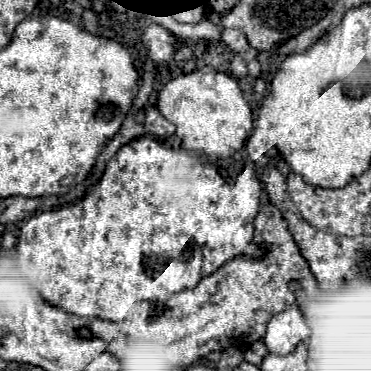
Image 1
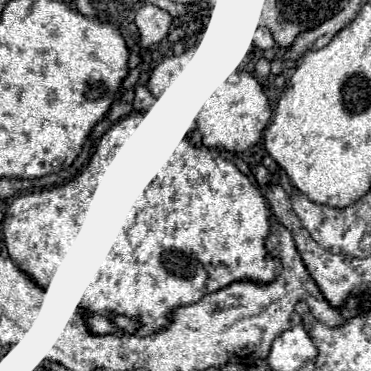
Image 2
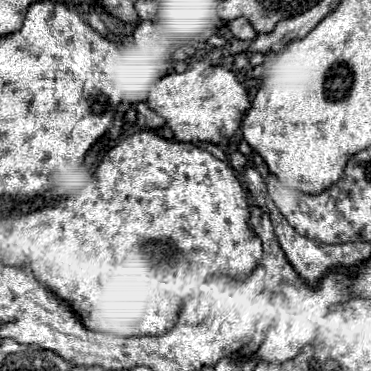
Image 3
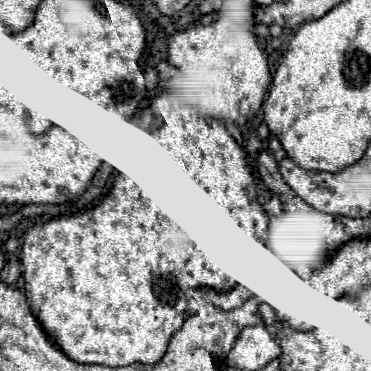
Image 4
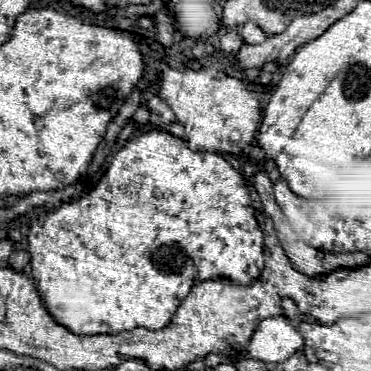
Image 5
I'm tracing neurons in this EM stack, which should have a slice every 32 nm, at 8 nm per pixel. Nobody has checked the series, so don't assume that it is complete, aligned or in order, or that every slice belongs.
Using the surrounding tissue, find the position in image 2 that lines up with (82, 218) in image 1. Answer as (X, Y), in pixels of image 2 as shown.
(73, 197)

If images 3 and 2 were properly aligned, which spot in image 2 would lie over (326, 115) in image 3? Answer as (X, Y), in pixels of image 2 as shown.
(349, 126)

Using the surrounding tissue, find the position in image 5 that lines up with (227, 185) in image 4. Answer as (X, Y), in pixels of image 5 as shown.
(226, 205)

